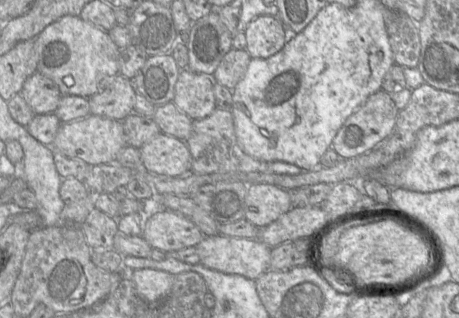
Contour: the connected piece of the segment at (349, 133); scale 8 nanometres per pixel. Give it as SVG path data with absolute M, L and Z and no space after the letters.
M382 89L371 94L343 123L332 142L332 148L342 158L361 155L385 140L393 131L399 109L390 94Z

